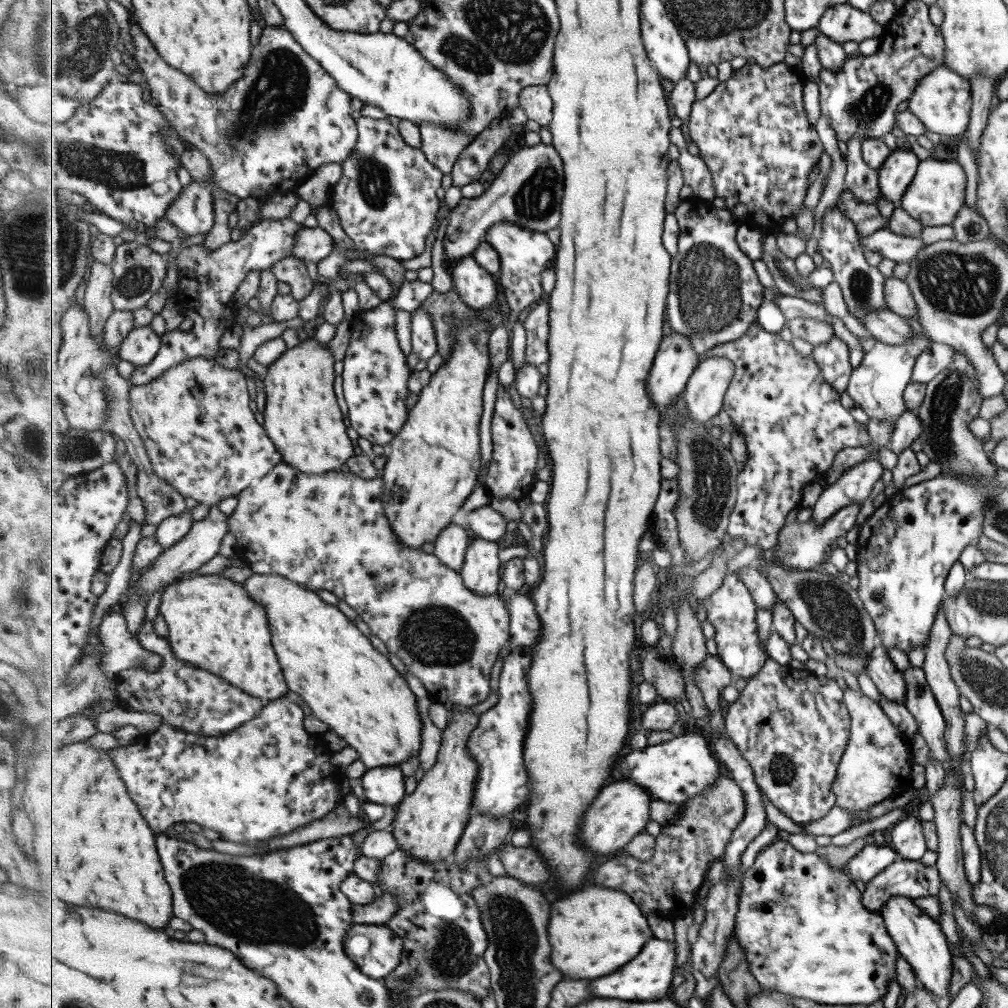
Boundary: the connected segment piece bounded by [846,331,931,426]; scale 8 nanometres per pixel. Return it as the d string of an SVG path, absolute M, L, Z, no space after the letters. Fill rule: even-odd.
M913 331L910 339L904 343L887 344L875 340L873 345L865 349L861 362L852 369L848 378L846 392L869 419L885 419L894 426L896 418L905 412L902 390L910 383L916 356L930 345L930 341L929 338Z

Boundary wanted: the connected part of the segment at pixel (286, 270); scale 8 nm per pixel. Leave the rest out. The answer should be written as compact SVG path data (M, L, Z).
M287 257L276 262L268 272L272 272L279 281L290 287L290 295L301 301L314 289L314 280L311 278L308 265L298 258Z

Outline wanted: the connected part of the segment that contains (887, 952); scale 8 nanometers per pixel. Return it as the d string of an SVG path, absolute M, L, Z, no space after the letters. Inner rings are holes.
M780 840L769 845L759 854L756 863L743 874L740 910L737 912L736 922L734 933L737 936L737 942L741 944L741 948L747 954L749 968L761 987L763 989L769 988L770 992L777 992L777 994L785 992L785 994L791 994L791 998L809 998L809 1000L822 1005L868 1005L876 1000L883 999L885 993L887 993L889 981L896 977L895 959L897 959L898 953L886 932L880 914L873 914L873 911L869 911L863 906L859 890L841 868L829 866L823 858L820 858L814 852L808 853L797 850L788 840Z

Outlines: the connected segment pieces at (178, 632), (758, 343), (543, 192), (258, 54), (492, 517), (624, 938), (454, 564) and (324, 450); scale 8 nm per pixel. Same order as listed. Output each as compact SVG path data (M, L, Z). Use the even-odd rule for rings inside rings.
M219 575L185 578L181 582L181 600L163 600L161 612L179 660L219 674L266 702L285 697L289 692L271 644L268 610L249 594L243 583Z
M758 320L751 326L748 333L744 337L741 337L738 341L728 342L724 345L717 345L713 349L709 349L707 352L700 355L701 363L708 356L727 357L730 361L733 361L736 366L736 373L733 377L732 385L729 387L728 392L724 400L724 411L728 413L728 416L733 420L735 430L741 432L741 435L745 436L745 441L748 445L749 459L745 464L745 468L740 472L738 477L738 500L730 515L730 523L728 526L728 532L732 538L744 538L748 545L758 546L761 550L769 550L769 548L777 548L780 544L780 532L784 529L785 518L791 510L798 509L801 506L801 500L803 500L803 488L809 485L809 482L813 480L819 480L819 476L829 470L831 463L833 463L833 457L848 447L865 447L868 445L868 437L866 429L855 422L849 412L845 408L841 408L839 404L839 393L832 387L832 385L823 377L823 373L820 367L816 365L816 362L812 359L812 356L803 356L799 354L797 347L793 342L785 342L781 338L781 334L768 331Z
M541 142L535 146L524 146L511 156L508 164L504 166L497 177L486 181L486 185L486 189L481 196L475 198L463 197L458 205L450 211L450 222L442 240L445 259L462 259L467 255L472 255L477 250L478 244L486 240L487 232L498 222L514 222L537 233L546 233L560 226L566 176L564 175L563 159L553 145Z
M283 24L283 27L265 27L260 35L259 42L252 50L252 60L249 61L249 66L245 69L245 76L240 78L236 82L236 85L231 86L227 93L221 95L209 95L204 89L199 87L197 83L187 74L169 66L168 62L160 55L160 51L156 49L156 45L148 37L139 26L130 26L130 36L132 42L136 48L134 52L134 60L138 63L138 66L142 69L145 80L148 83L151 95L151 103L155 104L156 107L165 115L165 118L169 122L172 122L172 128L178 132L179 136L187 140L188 146L198 148L209 158L211 163L212 175L210 176L210 182L216 184L219 188L229 192L231 195L236 195L238 199L259 197L264 198L272 196L274 194L284 194L286 192L295 191L300 185L302 185L320 166L331 162L343 162L349 155L356 149L359 141L360 131L358 130L357 119L351 116L353 106L351 106L351 98L353 96L347 94L345 90L342 90L336 82L336 78L328 73L321 66L321 63L312 57L305 49L301 46L301 43L293 37L289 28Z
M489 505L473 510L467 518L469 528L477 538L496 541L505 535L509 536L507 533L508 520Z
M593 885L569 896L569 900L559 900L553 904L553 924L549 924L549 942L553 942L553 964L569 978L601 978L613 974L641 951L654 938L649 920L644 911L624 890L620 891L606 886Z
M451 524L436 538L434 553L453 570L461 571L469 548L469 534L459 524Z
M306 337L304 341L287 349L270 367L263 379L266 394L264 428L268 436L281 452L282 462L293 466L303 474L327 474L339 471L347 460L355 456L356 442L347 434L347 424L343 420L344 406L339 406L335 394L335 361L329 344L321 345L314 337Z

